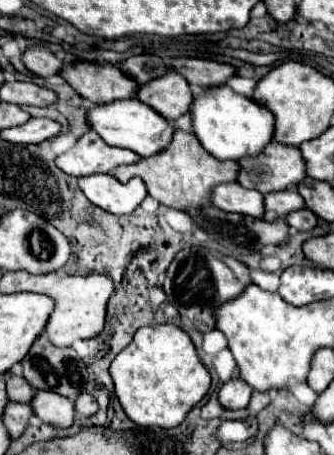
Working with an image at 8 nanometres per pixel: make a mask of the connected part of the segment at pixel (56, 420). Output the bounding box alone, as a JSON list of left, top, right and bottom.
[29,390,73,428]

